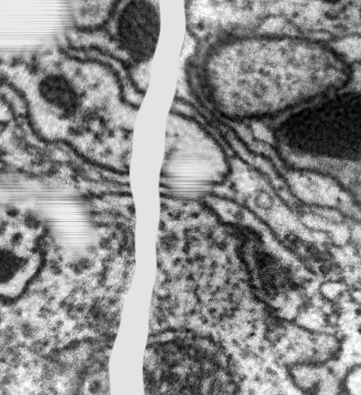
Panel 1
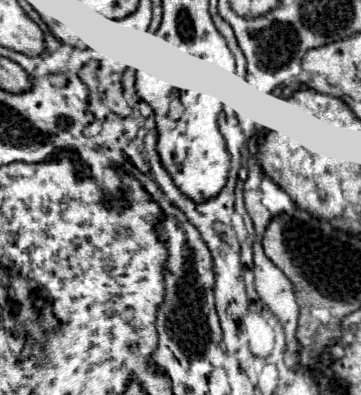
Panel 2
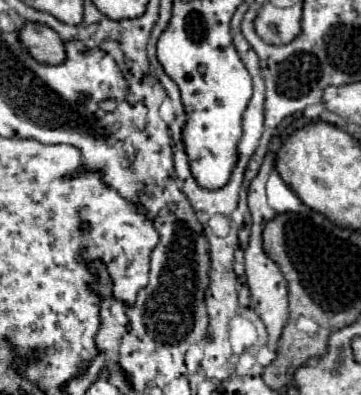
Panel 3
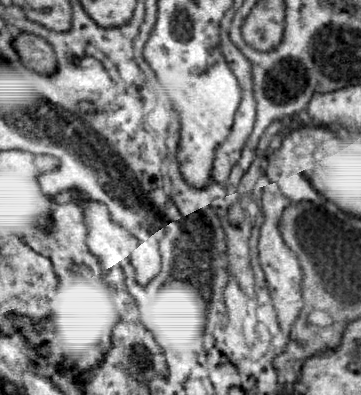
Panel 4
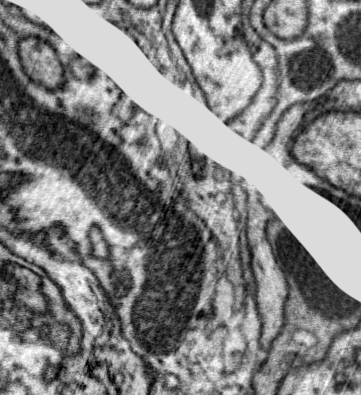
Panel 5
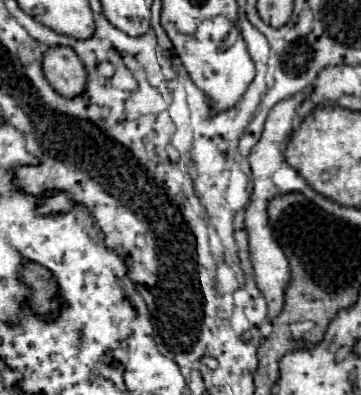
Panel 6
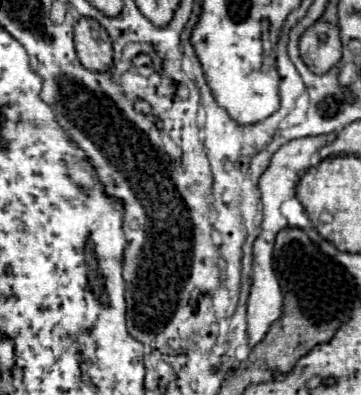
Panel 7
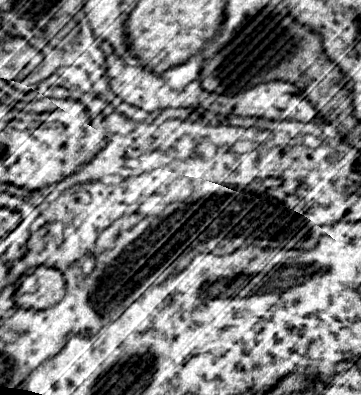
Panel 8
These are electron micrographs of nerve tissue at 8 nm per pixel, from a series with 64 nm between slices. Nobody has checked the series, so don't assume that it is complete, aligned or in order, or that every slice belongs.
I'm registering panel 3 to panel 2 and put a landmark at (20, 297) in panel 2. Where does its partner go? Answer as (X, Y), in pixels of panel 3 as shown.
(22, 257)

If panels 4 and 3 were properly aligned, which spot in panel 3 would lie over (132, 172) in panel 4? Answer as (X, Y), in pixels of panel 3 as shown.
(145, 166)

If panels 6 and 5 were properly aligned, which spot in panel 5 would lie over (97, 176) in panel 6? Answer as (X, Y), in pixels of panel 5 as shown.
(82, 184)

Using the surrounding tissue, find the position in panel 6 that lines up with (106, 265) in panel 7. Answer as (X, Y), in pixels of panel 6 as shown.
(128, 290)

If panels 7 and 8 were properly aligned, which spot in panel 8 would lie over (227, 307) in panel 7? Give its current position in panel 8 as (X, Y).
(274, 144)

